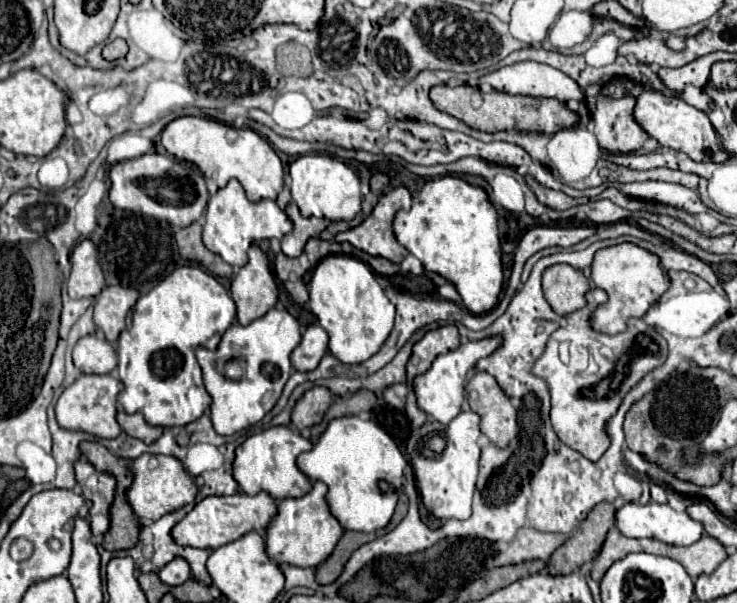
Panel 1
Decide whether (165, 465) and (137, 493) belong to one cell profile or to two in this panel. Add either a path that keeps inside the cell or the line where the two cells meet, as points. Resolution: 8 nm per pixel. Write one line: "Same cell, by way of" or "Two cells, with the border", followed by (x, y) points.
Same cell, by way of (149, 479)

